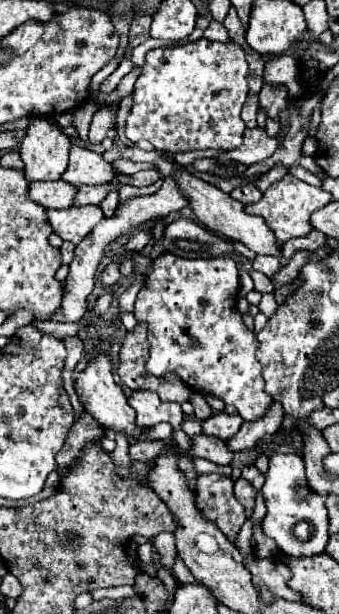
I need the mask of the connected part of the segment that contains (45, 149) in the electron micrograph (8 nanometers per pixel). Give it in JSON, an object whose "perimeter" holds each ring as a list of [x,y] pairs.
{"perimeter":[[[46,116],[30,118],[30,126],[20,144],[26,180],[58,180],[68,166],[68,150],[70,138],[54,120]]]}

